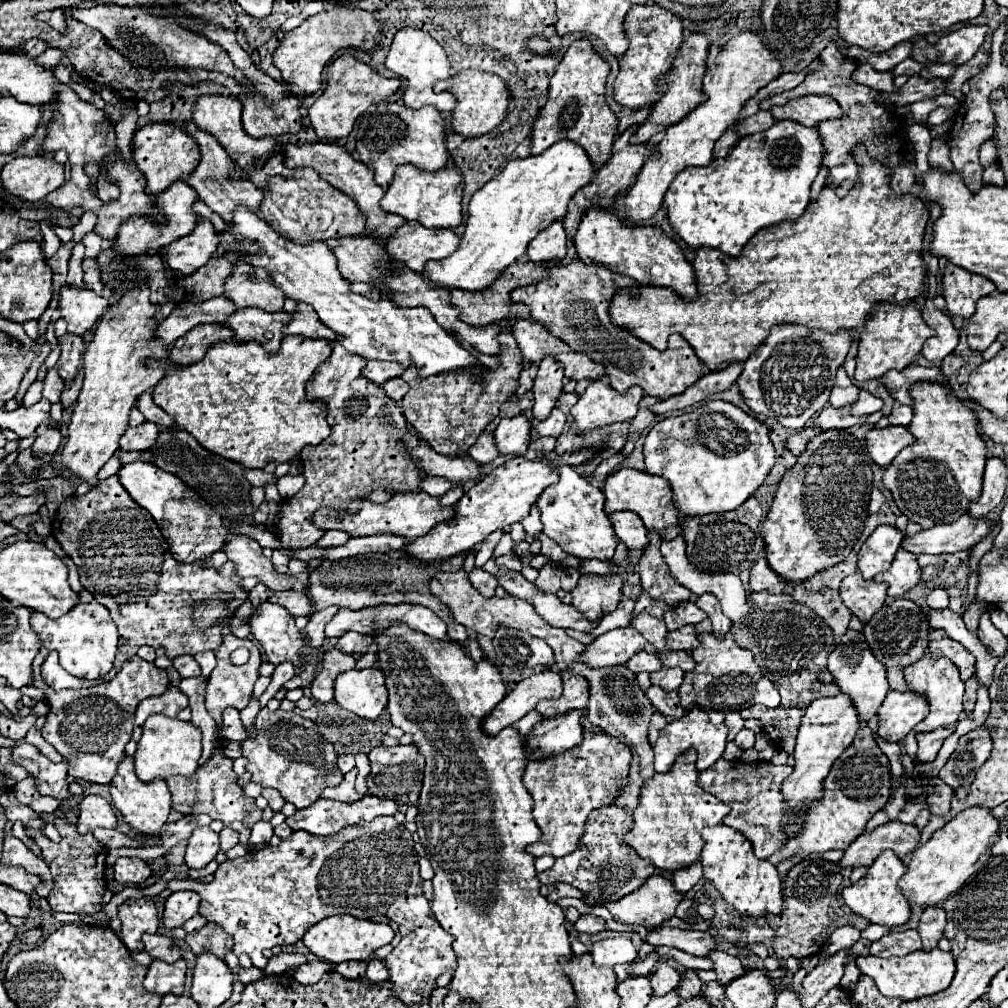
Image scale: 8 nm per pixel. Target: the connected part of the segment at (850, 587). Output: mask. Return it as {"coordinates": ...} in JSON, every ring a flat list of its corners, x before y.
{"coordinates":[[860,572,846,576,840,584,840,596,844,604,854,612,860,622,868,622,874,612,884,606,886,600,886,582,878,584,874,580,864,580]]}

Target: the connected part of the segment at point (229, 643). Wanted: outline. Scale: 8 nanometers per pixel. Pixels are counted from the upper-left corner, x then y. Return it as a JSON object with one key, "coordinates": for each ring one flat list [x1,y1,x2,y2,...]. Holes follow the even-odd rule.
{"coordinates":[[228,626,224,628,222,634,224,634,224,642,222,642,222,646,216,650,218,664,216,664,216,668,212,670,212,674,210,674,208,682,206,682,206,710,208,710,208,714,216,720,216,732,218,732,218,734,222,732,222,712,224,712,228,706,232,706,232,708,236,708,236,710,242,710,242,708,246,708,246,704,250,702,254,682,258,680,258,668,260,668,260,664,262,664,260,650,258,650,258,646,256,646,252,640,248,640,248,638,240,640,240,638,236,638],[240,646,244,646,244,648,250,650,250,660,248,660,244,666,234,666,234,664,230,662,230,654,232,654,236,648,240,648]]}

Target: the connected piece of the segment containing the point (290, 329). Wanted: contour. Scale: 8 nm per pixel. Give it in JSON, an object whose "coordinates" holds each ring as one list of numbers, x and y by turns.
{"coordinates":[[298,304,298,310,292,314,290,326,286,326,286,334,302,334,308,338,324,338,330,342,336,340,336,334,328,326,322,326,322,322,318,322,318,316,314,314,314,308,306,304]]}

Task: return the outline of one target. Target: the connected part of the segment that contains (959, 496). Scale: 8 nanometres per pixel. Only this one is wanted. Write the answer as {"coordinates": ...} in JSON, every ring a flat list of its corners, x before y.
{"coordinates":[[918,384,910,390,910,396,914,400,914,418,908,428,916,444,902,450,886,468,884,486,892,492,900,512,926,530,958,520,968,512,970,502,982,494,986,444,978,434,976,414,942,384]]}

